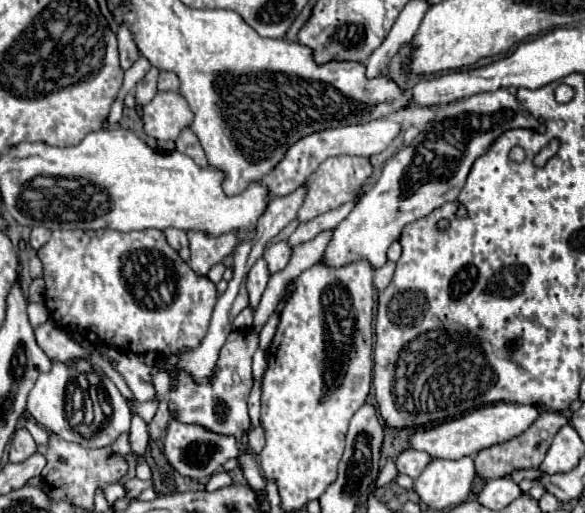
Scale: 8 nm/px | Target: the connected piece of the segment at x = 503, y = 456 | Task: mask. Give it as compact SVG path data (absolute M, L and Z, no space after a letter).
M541 411L539 419L525 431L521 433L519 437L511 439L511 441L505 441L505 443L499 443L499 445L493 445L489 449L483 449L475 455L475 467L477 467L477 475L487 483L487 481L493 481L493 479L501 479L501 477L507 477L511 475L513 471L519 471L519 469L531 469L531 467L539 467L555 433L567 423L567 419L561 415L561 413L555 413L555 411Z

